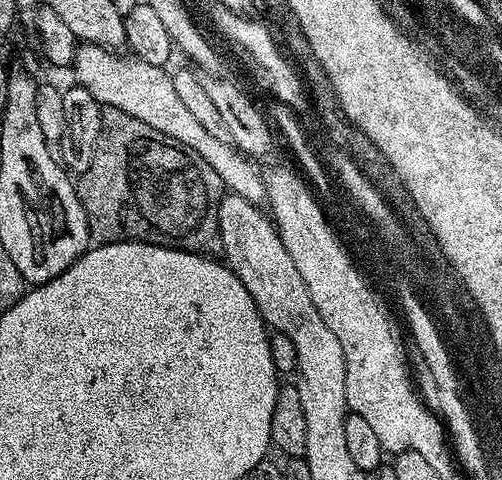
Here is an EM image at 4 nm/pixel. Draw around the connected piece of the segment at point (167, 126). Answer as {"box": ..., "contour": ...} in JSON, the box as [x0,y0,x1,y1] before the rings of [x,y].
{"box":[72,43,266,205],"contour":[[[79,43],[74,52],[72,71],[77,87],[88,90],[96,102],[107,108],[124,110],[124,114],[132,114],[132,118],[140,118],[152,130],[160,130],[176,143],[188,146],[193,152],[198,152],[216,174],[220,174],[223,185],[233,195],[244,198],[248,202],[261,205],[266,198],[266,182],[263,169],[258,169],[253,159],[243,156],[229,143],[212,138],[196,122],[194,115],[188,111],[176,95],[176,86],[172,86],[172,75],[166,68],[157,68],[137,56],[127,55],[127,60],[121,60],[117,51],[90,43]]]}

